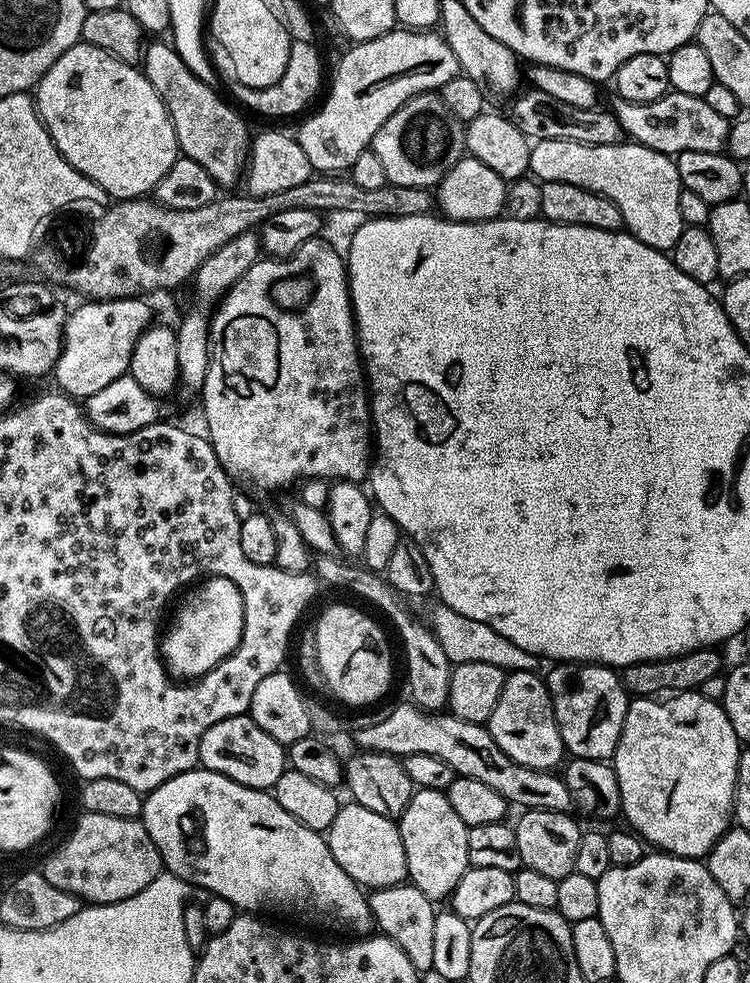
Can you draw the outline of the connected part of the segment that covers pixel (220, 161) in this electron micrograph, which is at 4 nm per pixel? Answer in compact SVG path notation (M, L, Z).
M149 43L142 57L142 71L168 108L181 153L198 162L217 185L241 183L250 159L250 131L243 118L215 92L213 85L199 80L187 68L171 43Z

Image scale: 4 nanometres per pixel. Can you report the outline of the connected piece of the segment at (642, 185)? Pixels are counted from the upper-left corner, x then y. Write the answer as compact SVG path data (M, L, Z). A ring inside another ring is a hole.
M537 140L532 144L528 172L536 175L537 181L540 182L570 182L570 186L582 186L594 194L602 194L610 198L610 202L614 202L614 206L622 210L624 228L642 242L646 242L646 246L657 248L659 252L667 253L672 249L674 242L678 242L686 226L678 210L682 185L676 169L676 161L667 152L650 150L650 146L642 146L635 142L590 146L569 140Z

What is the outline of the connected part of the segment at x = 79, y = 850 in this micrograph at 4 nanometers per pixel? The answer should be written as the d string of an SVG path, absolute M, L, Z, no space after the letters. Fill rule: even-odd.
M84 812L81 817L73 826L72 833L65 838L64 845L45 858L42 871L46 882L50 882L50 886L58 886L58 890L74 894L89 905L122 902L138 894L138 890L146 890L146 886L150 886L150 882L154 882L156 875L162 871L162 861L158 846L154 846L143 819L110 818L107 814L93 812Z

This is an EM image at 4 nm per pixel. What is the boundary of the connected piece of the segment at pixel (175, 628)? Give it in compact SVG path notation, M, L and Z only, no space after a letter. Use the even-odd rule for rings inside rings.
M209 576L199 581L191 590L185 591L183 596L184 601L168 633L167 628L163 633L159 646L164 666L169 673L181 681L191 682L214 670L218 662L225 660L236 649L244 633L244 607L238 586L234 586L230 578L221 576Z

